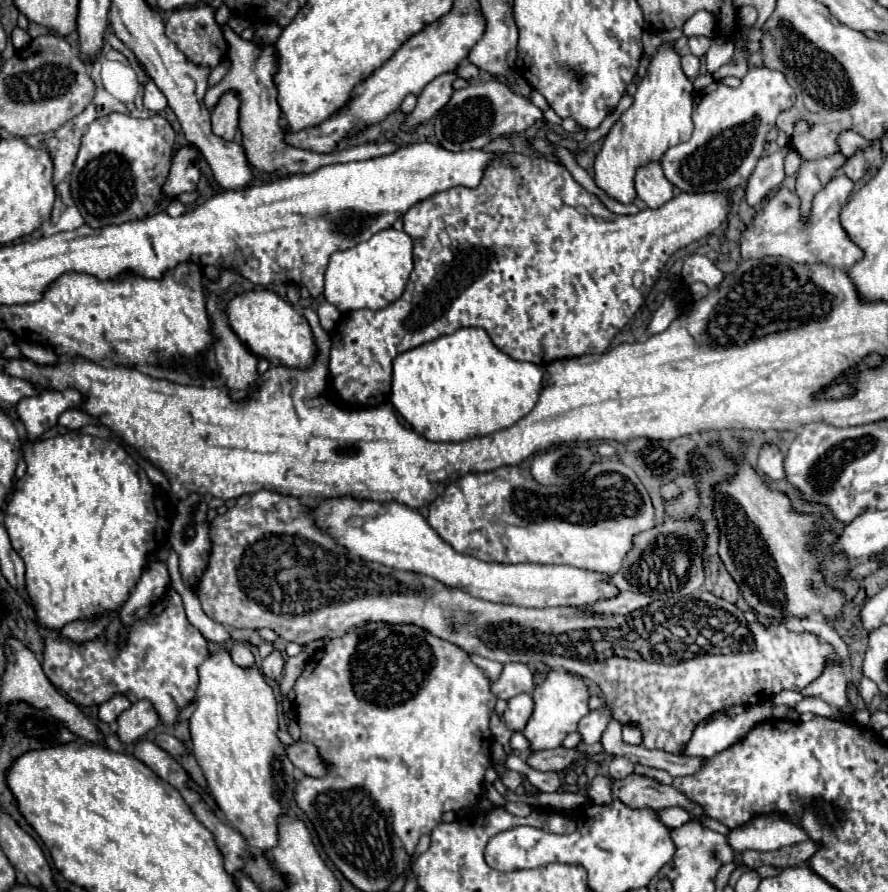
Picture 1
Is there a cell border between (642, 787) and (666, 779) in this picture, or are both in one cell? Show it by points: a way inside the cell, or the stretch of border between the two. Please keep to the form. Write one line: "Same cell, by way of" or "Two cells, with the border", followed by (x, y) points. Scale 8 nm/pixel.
Two cells, with the border (635, 773), (651, 778), (662, 786), (672, 785)

